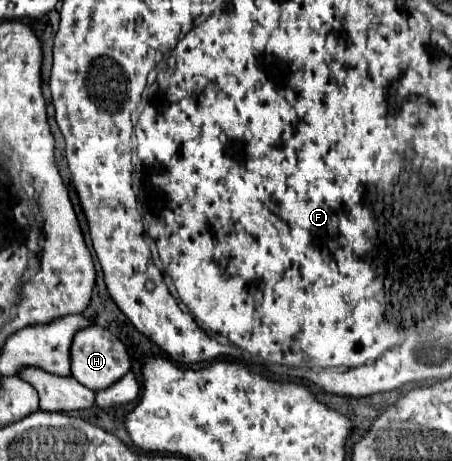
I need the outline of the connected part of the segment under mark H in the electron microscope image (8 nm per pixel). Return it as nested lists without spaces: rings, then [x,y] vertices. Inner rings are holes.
[[[88,326],[74,334],[70,350],[70,372],[82,386],[90,390],[104,388],[120,380],[120,376],[124,376],[128,370],[130,370],[130,358],[126,346],[118,338],[114,338],[108,330],[100,326]]]

